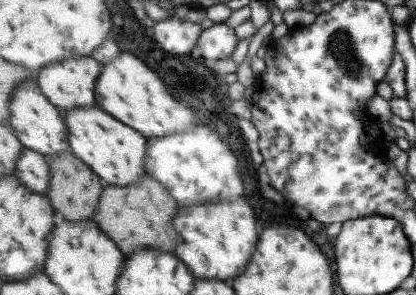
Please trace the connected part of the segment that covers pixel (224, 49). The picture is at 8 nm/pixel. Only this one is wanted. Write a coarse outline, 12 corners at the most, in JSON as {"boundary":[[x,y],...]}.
{"boundary":[[225,23],[200,35],[198,58],[229,58],[239,36]]}

